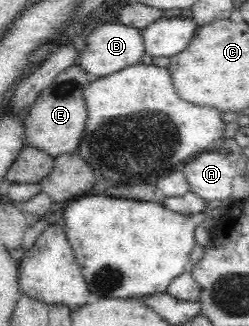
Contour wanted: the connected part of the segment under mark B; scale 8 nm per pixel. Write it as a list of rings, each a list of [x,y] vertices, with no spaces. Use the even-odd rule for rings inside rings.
[[[121,23],[98,25],[85,38],[85,47],[79,51],[79,67],[92,78],[100,78],[141,62],[145,54],[142,32],[139,29]]]

